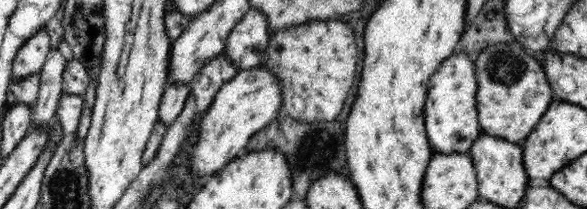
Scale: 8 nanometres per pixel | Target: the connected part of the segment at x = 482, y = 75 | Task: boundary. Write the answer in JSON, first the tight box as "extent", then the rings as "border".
{"extent":[474,41,558,145],"border":[[[512,41],[488,45],[486,49],[478,53],[474,66],[476,66],[476,81],[478,82],[476,97],[478,121],[482,133],[521,145],[524,139],[534,131],[538,121],[550,107],[550,103],[558,101],[556,97],[552,99],[553,89],[546,78],[546,72],[542,70],[541,62],[528,55],[521,44]]]}

